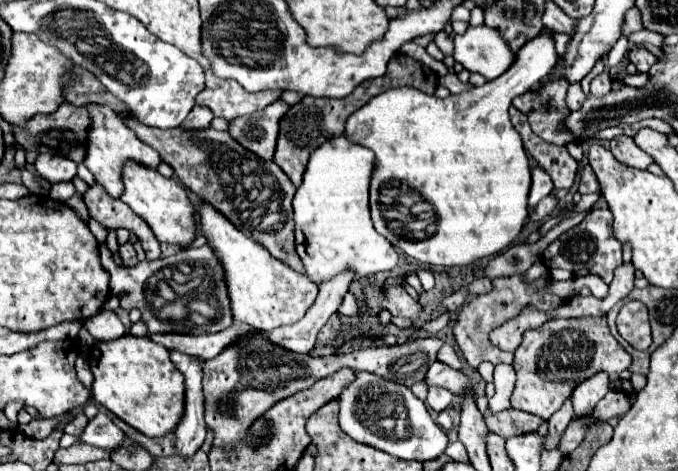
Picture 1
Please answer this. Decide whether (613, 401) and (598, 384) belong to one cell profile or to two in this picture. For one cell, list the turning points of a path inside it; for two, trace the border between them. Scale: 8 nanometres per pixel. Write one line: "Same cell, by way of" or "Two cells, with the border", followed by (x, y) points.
Two cells, with the border (589, 416), (594, 411), (594, 408), (598, 405), (598, 402), (600, 402), (600, 400), (602, 400), (602, 398), (604, 398), (604, 396), (609, 391)

